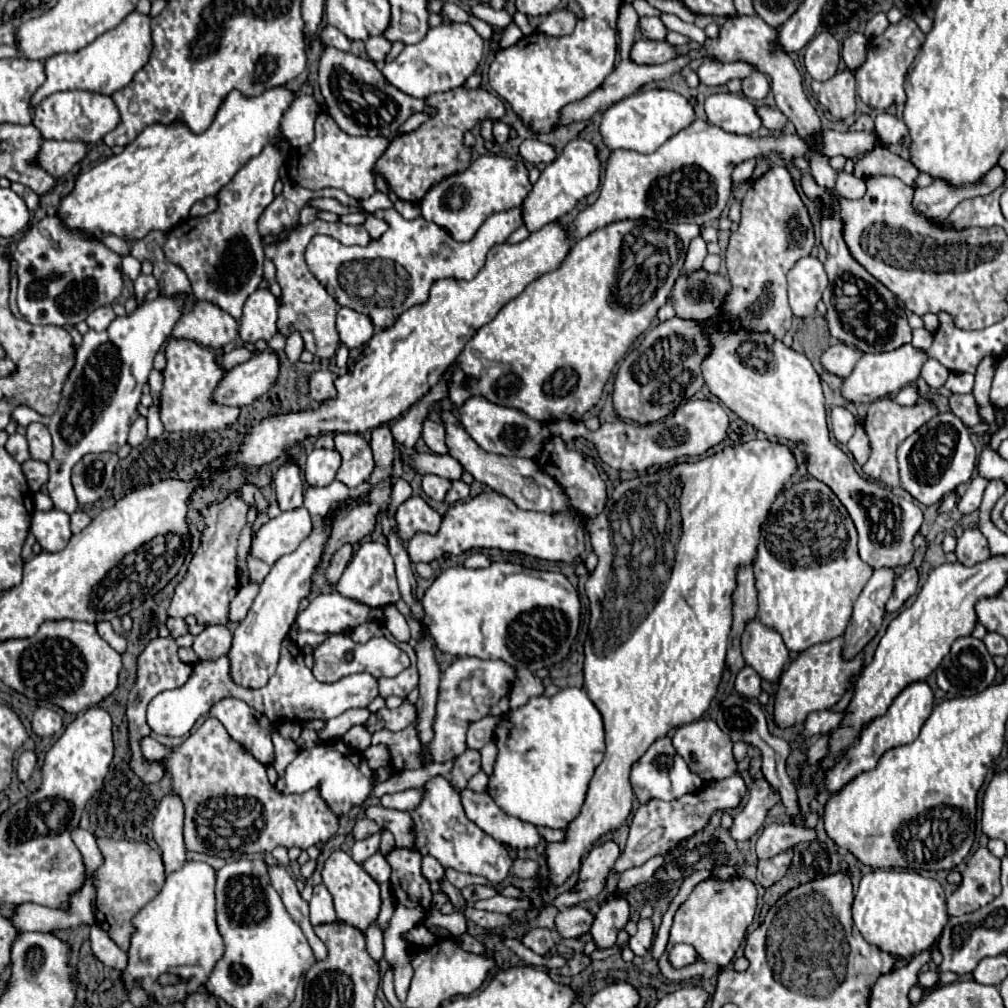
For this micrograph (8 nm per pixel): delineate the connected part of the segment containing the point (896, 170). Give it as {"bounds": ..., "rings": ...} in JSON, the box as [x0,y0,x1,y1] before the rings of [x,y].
{"bounds":[853,145,919,185],"rings":[[[877,145],[869,153],[865,153],[863,159],[855,161],[853,175],[861,177],[861,179],[875,177],[875,175],[889,175],[889,177],[901,179],[907,185],[913,185],[917,175],[919,175],[919,171],[907,159],[891,153],[883,145]]]}

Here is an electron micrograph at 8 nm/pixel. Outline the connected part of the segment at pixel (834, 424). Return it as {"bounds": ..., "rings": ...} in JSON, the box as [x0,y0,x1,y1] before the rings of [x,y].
{"bounds":[831,407,857,445],"rings":[[[845,407],[831,409],[831,433],[835,435],[837,443],[845,445],[855,433],[855,427],[857,427],[857,419]]]}

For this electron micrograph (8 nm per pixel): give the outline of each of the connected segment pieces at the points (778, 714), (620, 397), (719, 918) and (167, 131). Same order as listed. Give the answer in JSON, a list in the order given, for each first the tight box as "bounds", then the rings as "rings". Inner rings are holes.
[{"bounds":[775,637,863,727],"rings":[[[835,637],[829,643],[815,645],[797,659],[791,661],[787,671],[783,671],[775,695],[775,723],[779,727],[801,725],[811,711],[829,709],[835,705],[845,691],[851,687],[851,677],[857,677],[863,669],[863,653],[855,655],[853,659],[843,657],[843,637]]]},{"bounds":[613,319,709,425],"rings":[[[667,319],[651,329],[635,347],[625,355],[613,383],[613,409],[623,421],[639,425],[653,423],[677,409],[679,403],[691,399],[703,387],[701,361],[709,353],[709,343],[703,329],[695,321]]]},{"bounds":[659,877,757,983],"rings":[[[737,877],[737,879],[725,881],[725,883],[715,881],[715,879],[701,881],[693,889],[689,899],[675,913],[675,921],[673,921],[673,927],[669,933],[667,951],[659,959],[659,969],[661,969],[663,977],[673,983],[687,981],[693,977],[709,979],[709,977],[715,977],[721,967],[731,965],[733,955],[739,949],[739,945],[743,943],[745,931],[753,921],[755,907],[757,907],[757,889],[749,879]],[[677,943],[693,945],[695,951],[699,953],[699,961],[689,967],[683,967],[683,969],[673,969],[667,959],[667,953]]]},{"bounds":[57,85,295,241],"rings":[[[279,85],[257,97],[231,91],[207,131],[193,133],[183,121],[169,125],[149,125],[123,153],[113,155],[79,175],[75,189],[61,199],[57,215],[73,229],[83,229],[91,237],[113,233],[125,241],[137,241],[149,231],[167,231],[187,219],[195,201],[213,197],[233,175],[263,147],[275,145],[281,153],[289,151],[281,135],[281,117],[295,99],[295,91]]]}]

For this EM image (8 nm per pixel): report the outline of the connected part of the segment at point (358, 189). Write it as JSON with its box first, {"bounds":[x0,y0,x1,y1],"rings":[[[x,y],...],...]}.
{"bounds":[287,113,389,201],"rings":[[[319,113],[315,121],[315,141],[307,147],[289,151],[287,171],[289,177],[305,189],[343,189],[349,197],[363,201],[373,195],[373,167],[387,149],[387,145],[389,141],[385,137],[351,137],[343,133],[327,113]]]}

